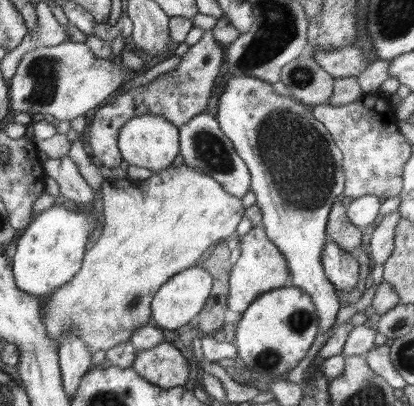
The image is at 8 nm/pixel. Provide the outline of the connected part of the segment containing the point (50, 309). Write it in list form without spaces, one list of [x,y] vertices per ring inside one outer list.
[[[186,165],[174,168],[170,166],[162,171],[153,172],[150,178],[146,180],[132,180],[130,177],[124,179],[108,178],[102,183],[101,193],[103,197],[104,207],[104,227],[102,235],[96,243],[92,243],[87,249],[83,257],[83,262],[78,273],[71,279],[70,282],[65,283],[63,286],[57,287],[53,293],[44,298],[42,307],[42,321],[44,322],[47,334],[55,348],[59,349],[59,343],[68,335],[68,331],[76,330],[81,340],[86,343],[87,348],[94,354],[96,351],[108,351],[111,347],[124,343],[132,337],[132,331],[137,330],[139,327],[145,326],[148,323],[148,318],[151,315],[151,301],[154,294],[158,291],[161,285],[164,285],[173,275],[184,271],[184,269],[198,265],[198,259],[202,257],[202,253],[208,248],[212,248],[221,240],[227,241],[236,235],[238,223],[242,221],[244,216],[244,206],[242,205],[241,198],[235,195],[230,195],[215,179],[197,171],[193,167]]]

